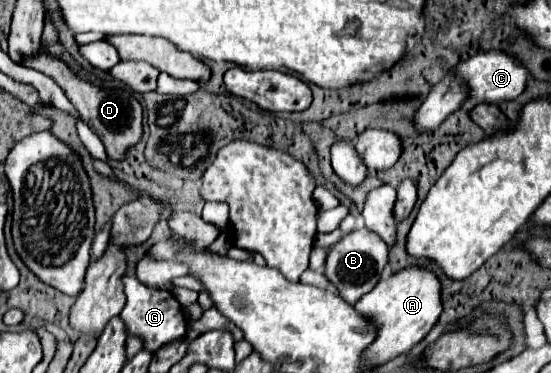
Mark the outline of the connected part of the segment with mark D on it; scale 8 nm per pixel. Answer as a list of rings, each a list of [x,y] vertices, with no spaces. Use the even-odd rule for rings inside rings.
[[[40,50],[40,56],[38,56],[38,58],[26,60],[26,62],[22,62],[22,64],[28,66],[28,68],[34,68],[34,70],[44,72],[46,76],[50,76],[50,78],[54,78],[54,80],[58,82],[58,86],[66,92],[68,100],[70,100],[70,102],[74,104],[74,108],[78,110],[80,118],[82,118],[82,120],[92,128],[92,132],[96,132],[98,138],[104,142],[108,158],[114,158],[114,160],[122,158],[124,152],[140,140],[140,136],[142,136],[142,106],[140,106],[140,102],[138,102],[134,96],[130,96],[126,90],[102,90],[102,88],[96,88],[96,86],[92,86],[90,82],[84,82],[84,80],[80,80],[78,76],[74,76],[72,70],[70,70],[66,64],[62,64],[62,62],[50,58],[50,56],[46,56],[42,50]]]

